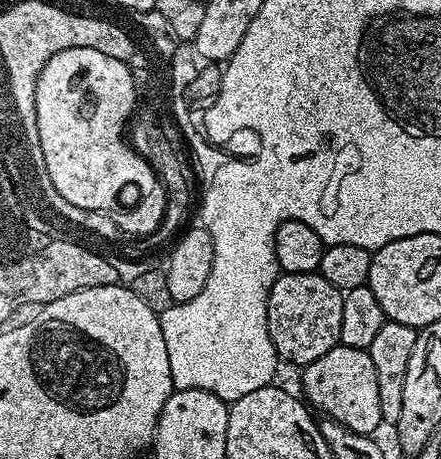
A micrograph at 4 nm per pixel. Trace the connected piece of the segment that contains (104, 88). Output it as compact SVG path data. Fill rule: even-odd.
M87 48L60 50L60 54L48 58L48 62L40 70L38 81L34 87L34 109L36 110L36 128L39 131L40 148L43 151L48 174L52 178L52 185L56 186L56 190L60 192L61 197L66 198L73 206L78 206L80 210L109 213L111 211L110 208L115 207L114 209L117 209L119 207L118 195L125 188L127 190L133 189L134 184L142 184L142 180L146 180L146 176L153 176L154 174L153 170L150 169L149 162L135 150L127 147L127 143L121 136L122 130L125 128L122 120L126 119L126 114L129 112L131 104L140 100L140 95L134 89L134 85L136 85L136 79L129 63L116 58L108 58L108 54L100 54L100 50L88 50Z

